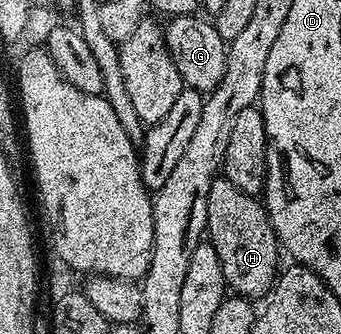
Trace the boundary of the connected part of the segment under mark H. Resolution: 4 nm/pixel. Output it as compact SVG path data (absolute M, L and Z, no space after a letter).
M224 177L214 179L211 193L207 193L207 242L215 249L223 269L225 286L230 292L250 301L268 296L279 274L277 235L265 212L265 204L256 195L235 189Z

